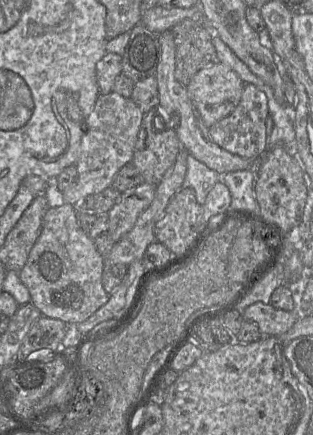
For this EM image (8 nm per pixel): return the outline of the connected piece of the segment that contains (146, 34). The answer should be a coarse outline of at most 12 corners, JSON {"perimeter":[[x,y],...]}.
{"perimeter":[[137,24],[122,56],[134,83],[156,76],[160,33]]}

